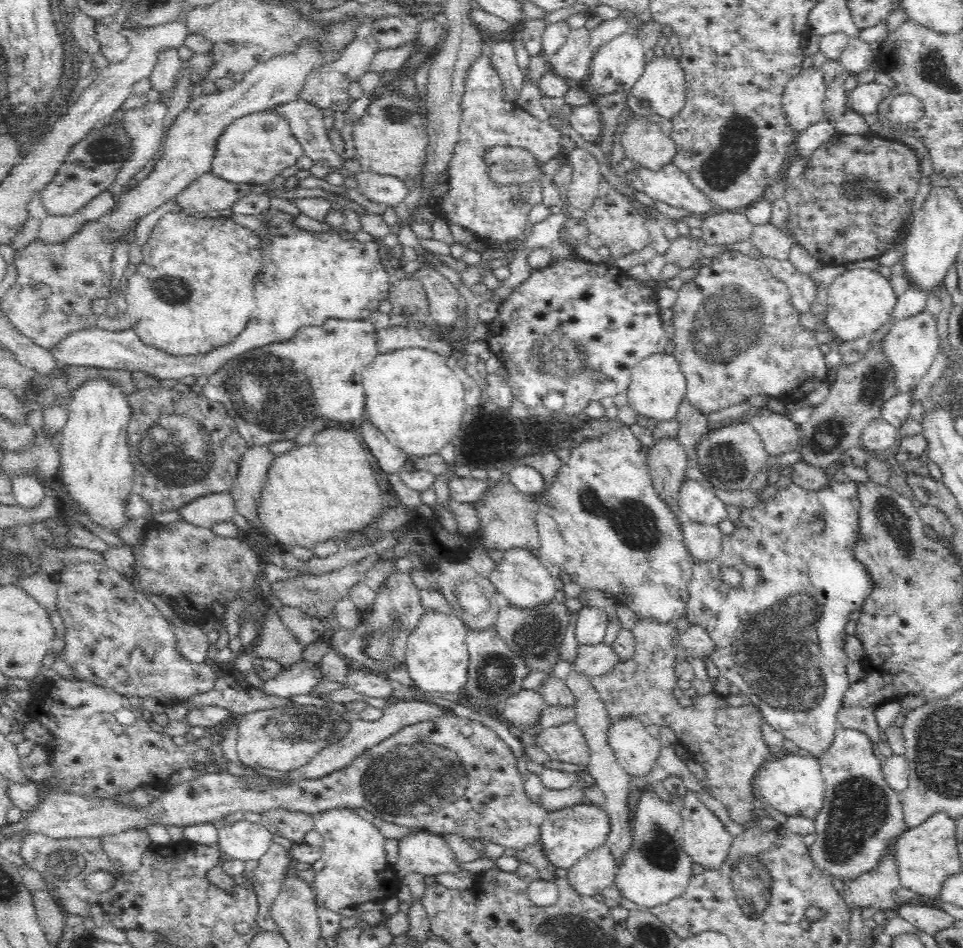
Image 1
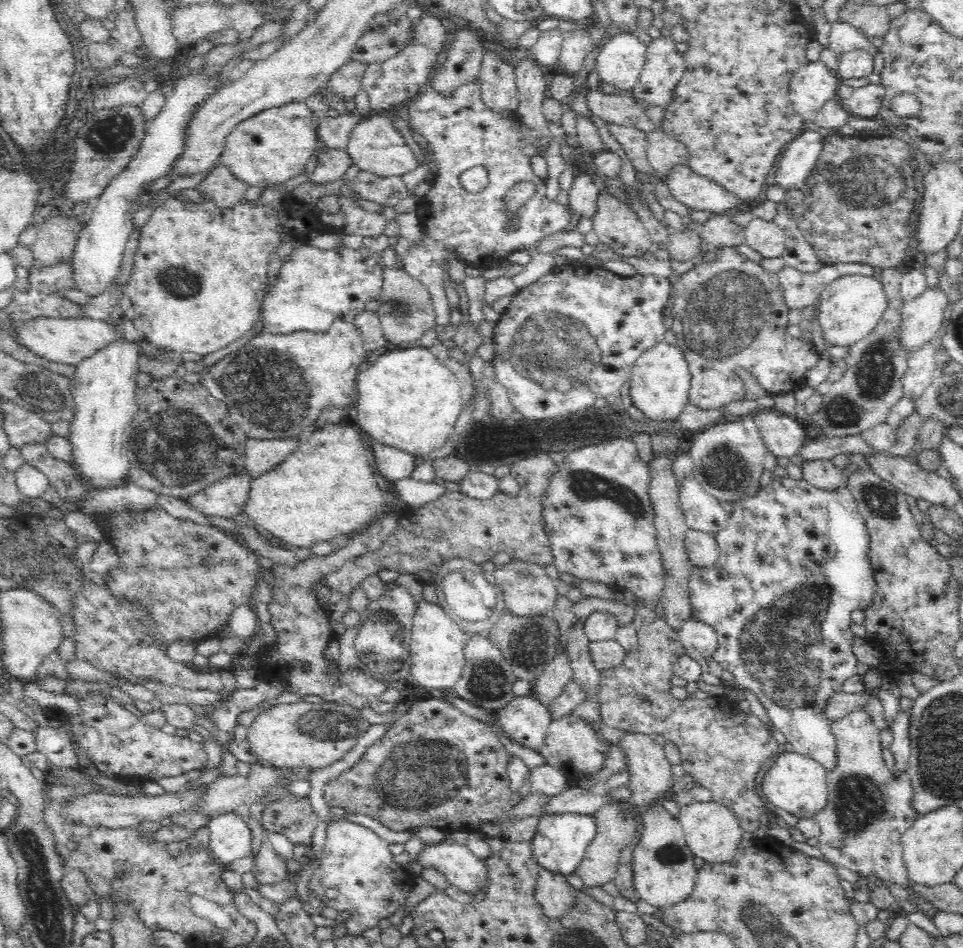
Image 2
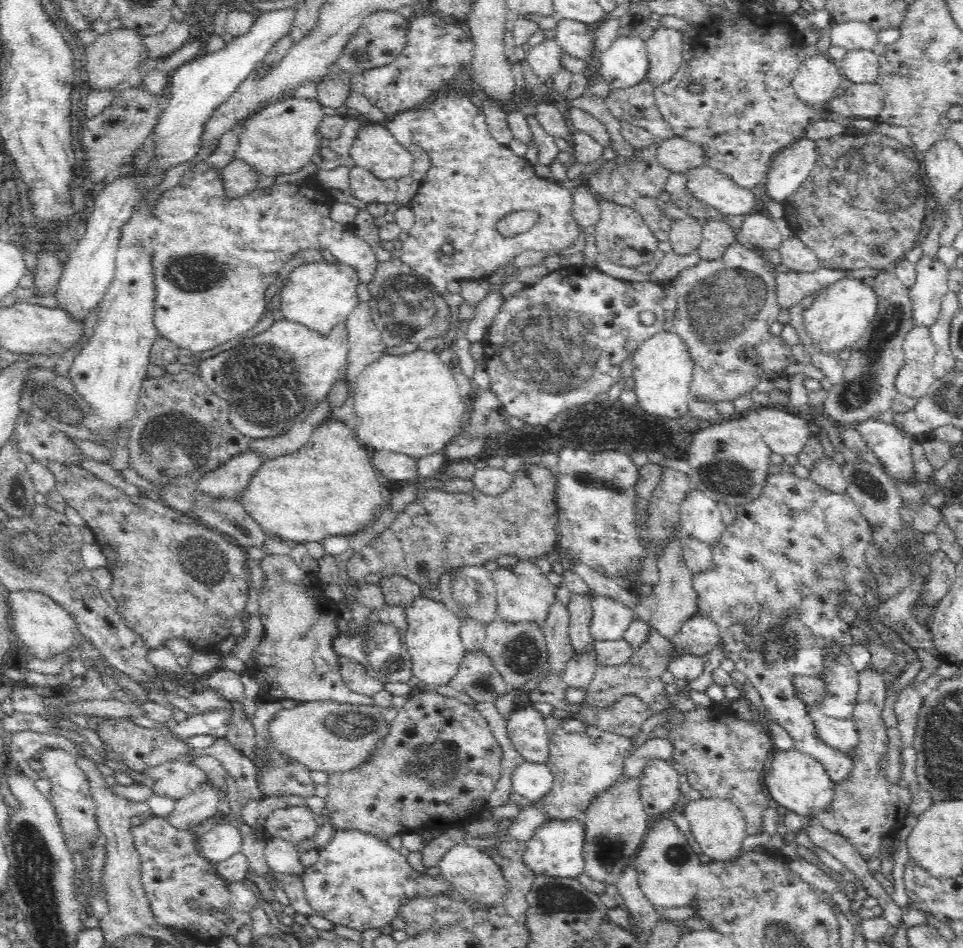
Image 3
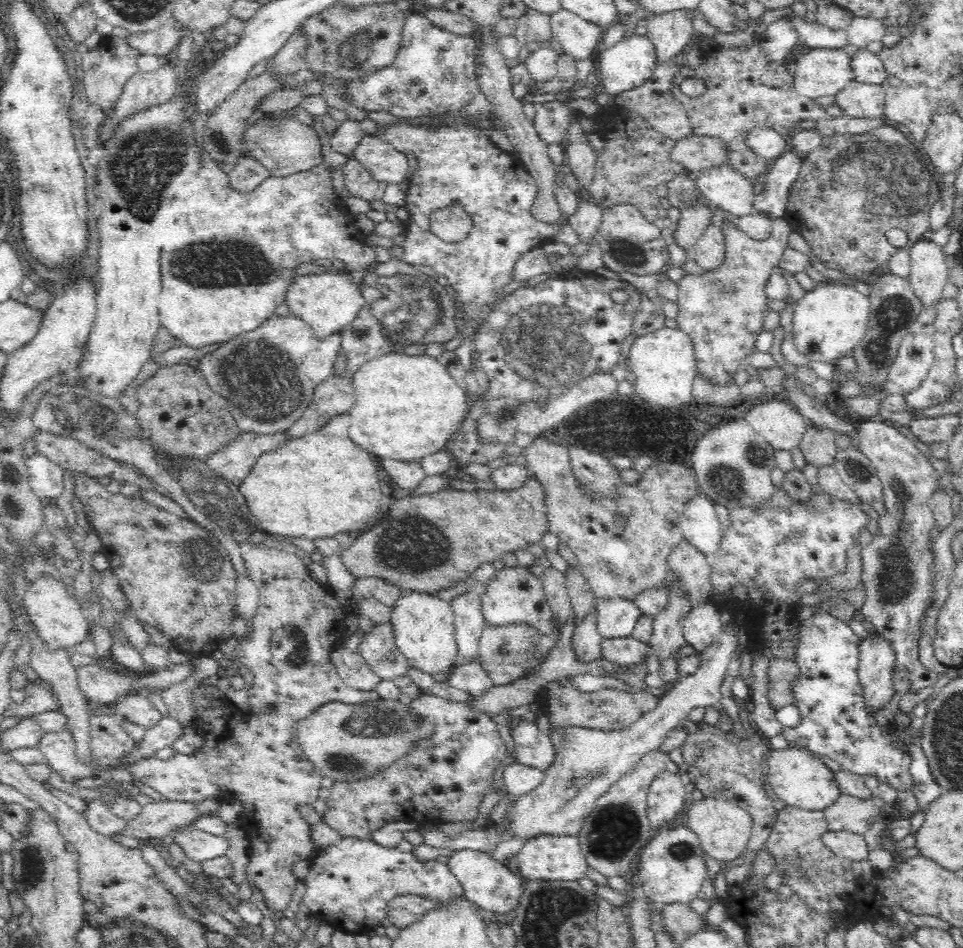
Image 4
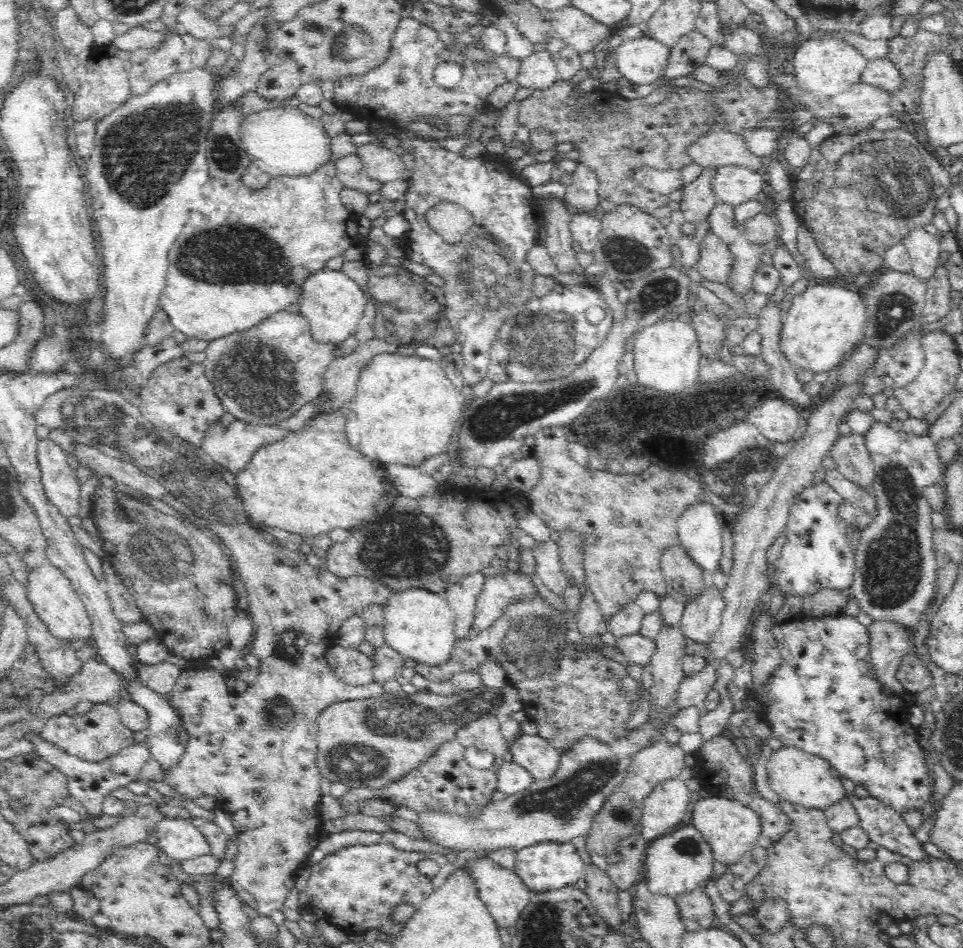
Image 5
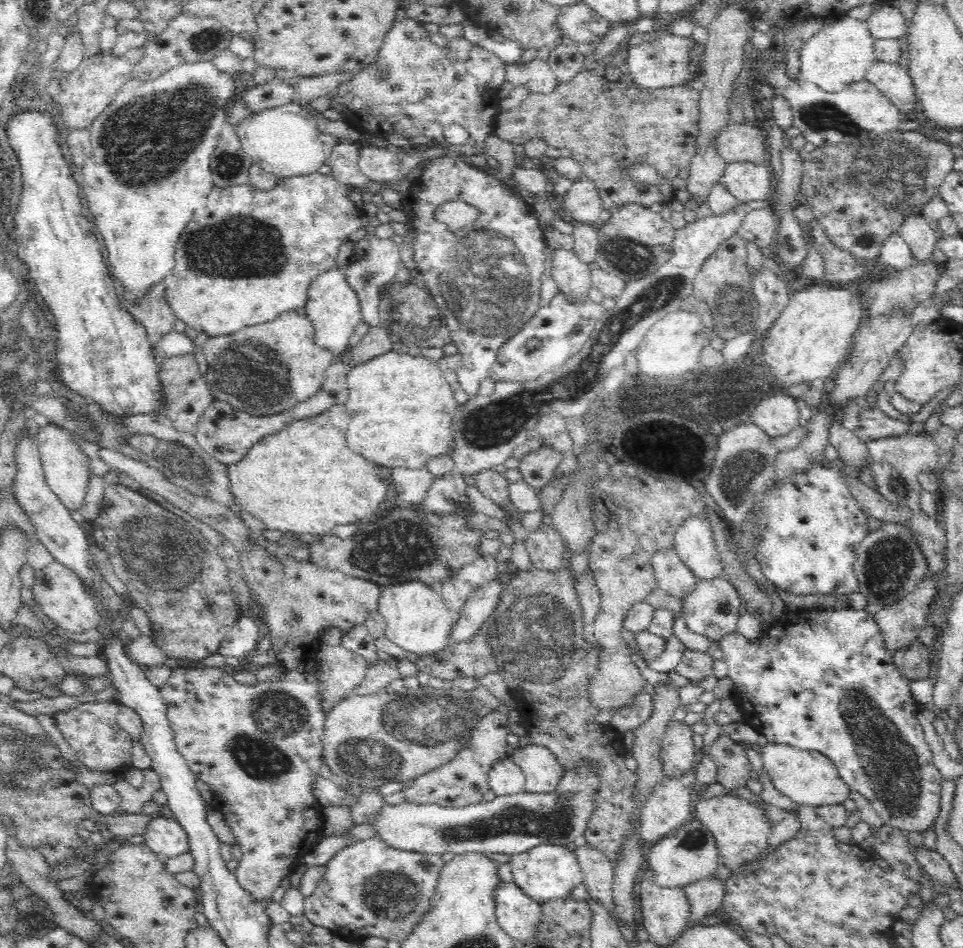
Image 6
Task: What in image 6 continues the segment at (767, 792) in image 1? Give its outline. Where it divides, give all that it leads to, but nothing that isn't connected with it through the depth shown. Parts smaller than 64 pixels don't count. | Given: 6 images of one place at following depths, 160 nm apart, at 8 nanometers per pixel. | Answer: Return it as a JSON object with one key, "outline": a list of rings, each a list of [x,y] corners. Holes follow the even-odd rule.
{"outline":[[[768,743],[760,753],[763,768],[775,788],[798,806],[818,807],[842,805],[850,799],[850,787],[839,775],[837,766],[826,755],[816,750],[800,750],[788,745]]]}

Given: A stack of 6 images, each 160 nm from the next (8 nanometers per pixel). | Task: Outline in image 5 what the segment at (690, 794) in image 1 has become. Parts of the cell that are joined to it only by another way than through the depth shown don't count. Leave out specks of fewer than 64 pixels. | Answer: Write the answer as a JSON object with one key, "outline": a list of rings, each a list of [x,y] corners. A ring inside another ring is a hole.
{"outline":[[[725,797],[700,799],[691,816],[691,825],[702,832],[712,848],[714,859],[723,865],[737,864],[746,852],[757,846],[762,835],[761,816],[753,808]]]}

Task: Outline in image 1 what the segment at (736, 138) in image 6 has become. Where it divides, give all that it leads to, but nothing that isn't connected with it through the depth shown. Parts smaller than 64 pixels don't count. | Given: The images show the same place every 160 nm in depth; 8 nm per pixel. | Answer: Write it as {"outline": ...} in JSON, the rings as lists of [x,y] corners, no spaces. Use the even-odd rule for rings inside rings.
{"outline":[[[636,115],[626,123],[622,145],[626,158],[655,171],[672,163],[674,156],[678,154],[676,141],[671,135],[664,134],[657,124],[647,118]]]}

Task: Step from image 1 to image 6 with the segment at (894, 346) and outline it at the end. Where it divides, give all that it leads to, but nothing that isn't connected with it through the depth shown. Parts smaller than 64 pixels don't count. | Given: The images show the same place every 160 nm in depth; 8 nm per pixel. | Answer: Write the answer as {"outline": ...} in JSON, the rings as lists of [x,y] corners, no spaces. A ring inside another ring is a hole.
{"outline":[[[922,214],[908,215],[899,226],[898,232],[910,245],[913,257],[916,257],[919,262],[928,262],[932,259],[931,256],[938,236],[930,228],[930,224]]]}

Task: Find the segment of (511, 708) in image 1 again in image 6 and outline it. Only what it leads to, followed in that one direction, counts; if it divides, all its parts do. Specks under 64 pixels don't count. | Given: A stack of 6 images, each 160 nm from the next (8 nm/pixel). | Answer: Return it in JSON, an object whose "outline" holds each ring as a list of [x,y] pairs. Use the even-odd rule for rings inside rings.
{"outline":[[[522,742],[510,753],[510,758],[525,774],[526,793],[550,795],[558,791],[558,784],[564,778],[565,768],[557,761],[550,749],[542,745],[528,745]]]}

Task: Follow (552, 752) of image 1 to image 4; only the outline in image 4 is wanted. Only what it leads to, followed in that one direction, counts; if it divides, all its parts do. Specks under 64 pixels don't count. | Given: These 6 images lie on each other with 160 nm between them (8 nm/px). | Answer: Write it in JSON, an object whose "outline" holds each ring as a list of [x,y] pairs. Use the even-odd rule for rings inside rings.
{"outline":[[[736,614],[726,615],[725,621],[727,624],[724,630],[715,634],[713,643],[706,650],[699,652],[698,668],[692,674],[681,676],[652,710],[624,730],[606,732],[578,726],[551,729],[549,737],[556,747],[556,758],[544,772],[544,778],[536,790],[514,798],[515,802],[506,814],[502,830],[512,839],[524,840],[525,844],[539,837],[579,837],[586,818],[592,813],[601,796],[606,794],[617,780],[632,772],[644,754],[658,749],[668,733],[684,718],[689,718],[690,710],[708,706],[721,710],[721,686],[727,675],[728,665],[737,658],[745,642],[743,632],[736,634],[734,628],[740,623],[736,620]]]}

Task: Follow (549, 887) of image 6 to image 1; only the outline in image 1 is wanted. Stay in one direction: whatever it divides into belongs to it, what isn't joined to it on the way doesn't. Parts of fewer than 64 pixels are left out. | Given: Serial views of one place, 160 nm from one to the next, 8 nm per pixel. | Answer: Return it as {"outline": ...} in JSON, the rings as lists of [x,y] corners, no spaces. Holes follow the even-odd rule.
{"outline":[[[582,803],[548,813],[541,826],[539,842],[542,844],[544,857],[548,859],[548,863],[568,871],[582,859],[584,854],[588,854],[589,850],[606,843],[608,834],[610,834],[610,818],[606,811],[596,805]]]}

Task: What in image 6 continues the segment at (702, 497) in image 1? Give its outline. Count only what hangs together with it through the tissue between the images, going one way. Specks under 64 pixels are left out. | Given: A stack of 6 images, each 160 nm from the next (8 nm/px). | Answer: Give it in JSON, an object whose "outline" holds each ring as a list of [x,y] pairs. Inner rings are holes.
{"outline":[[[698,513],[687,518],[678,528],[673,548],[698,580],[724,576],[723,562],[713,543],[711,526]]]}

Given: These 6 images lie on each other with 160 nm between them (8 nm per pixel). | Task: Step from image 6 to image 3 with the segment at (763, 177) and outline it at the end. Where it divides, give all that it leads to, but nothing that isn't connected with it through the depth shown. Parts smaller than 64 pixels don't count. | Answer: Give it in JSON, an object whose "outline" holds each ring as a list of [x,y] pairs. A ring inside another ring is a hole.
{"outline":[[[708,165],[686,172],[694,196],[727,216],[745,216],[757,211],[760,201],[754,189],[738,185],[730,175]]]}

